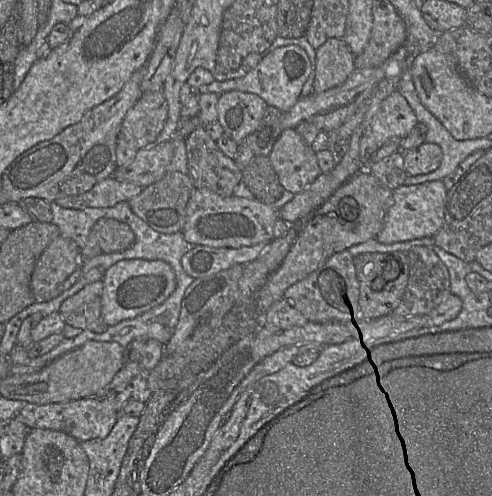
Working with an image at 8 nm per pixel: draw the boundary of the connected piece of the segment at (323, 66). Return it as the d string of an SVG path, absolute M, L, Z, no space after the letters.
M330 38L316 49L313 93L341 86L355 71L355 56L343 39Z

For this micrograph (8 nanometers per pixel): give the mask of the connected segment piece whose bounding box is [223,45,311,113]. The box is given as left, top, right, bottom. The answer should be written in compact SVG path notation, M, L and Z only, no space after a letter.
M300 46L278 47L265 54L255 68L250 69L244 77L240 78L236 87L223 89L223 93L232 90L253 93L261 97L268 105L285 113L301 98L301 90L310 75L310 71L309 57Z

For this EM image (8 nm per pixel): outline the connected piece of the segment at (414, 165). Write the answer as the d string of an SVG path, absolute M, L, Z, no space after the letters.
M433 143L420 146L403 153L404 169L408 176L418 176L435 171L441 164L442 150Z

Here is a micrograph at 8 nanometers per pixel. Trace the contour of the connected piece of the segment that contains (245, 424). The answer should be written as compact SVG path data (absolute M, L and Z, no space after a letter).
M347 340L344 343L323 347L317 359L308 366L298 367L290 362L278 372L258 380L254 384L248 411L241 424L238 437L221 454L219 461L227 463L259 429L278 420L278 415L285 409L302 400L323 381L361 364L374 351L374 348L361 346L361 342L357 340Z

